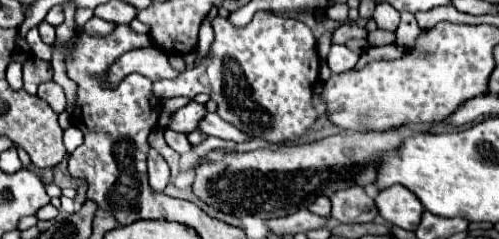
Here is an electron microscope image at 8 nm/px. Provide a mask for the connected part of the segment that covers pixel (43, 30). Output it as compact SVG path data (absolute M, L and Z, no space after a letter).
M44 20L38 25L38 30L42 41L52 45L56 37L55 28Z

